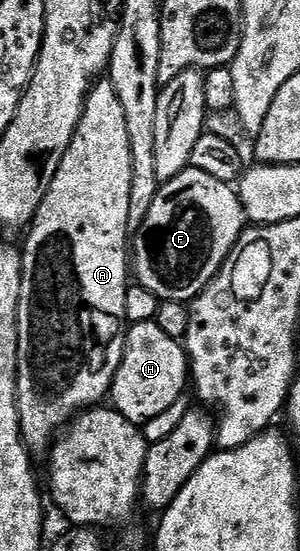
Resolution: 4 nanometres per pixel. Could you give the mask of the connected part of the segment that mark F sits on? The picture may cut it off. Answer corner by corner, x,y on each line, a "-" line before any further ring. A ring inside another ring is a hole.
189,166
187,171
178,173
173,179
163,180
141,227
134,232
134,242
130,247
134,275
140,278
137,279
139,286
150,289
150,293
162,301
169,299
187,304
202,294
208,282
220,272
220,266
232,252
232,246
245,226
244,206
240,204
239,194
229,184
210,177
210,173

